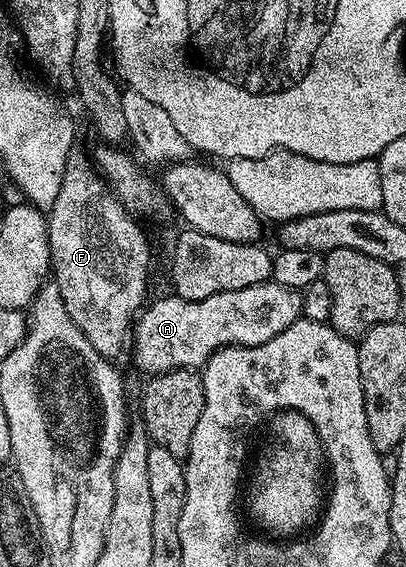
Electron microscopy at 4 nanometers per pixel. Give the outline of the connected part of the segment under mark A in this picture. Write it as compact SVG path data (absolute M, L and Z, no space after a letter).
M271 278L243 290L211 294L211 298L202 300L168 295L153 305L150 303L136 317L131 332L133 360L145 374L174 372L176 368L200 369L220 348L246 348L271 342L275 334L283 334L287 326L303 316L302 293L295 288L279 286Z

